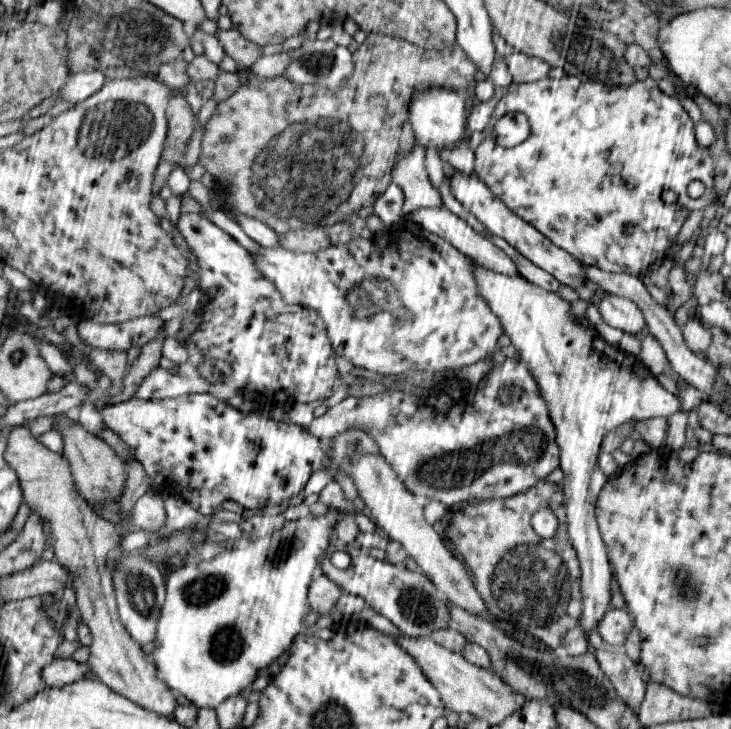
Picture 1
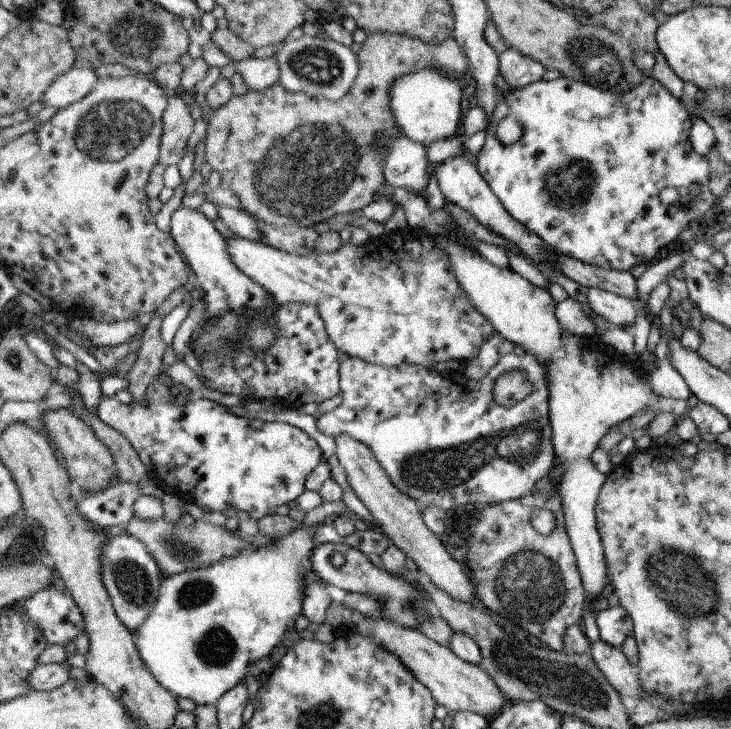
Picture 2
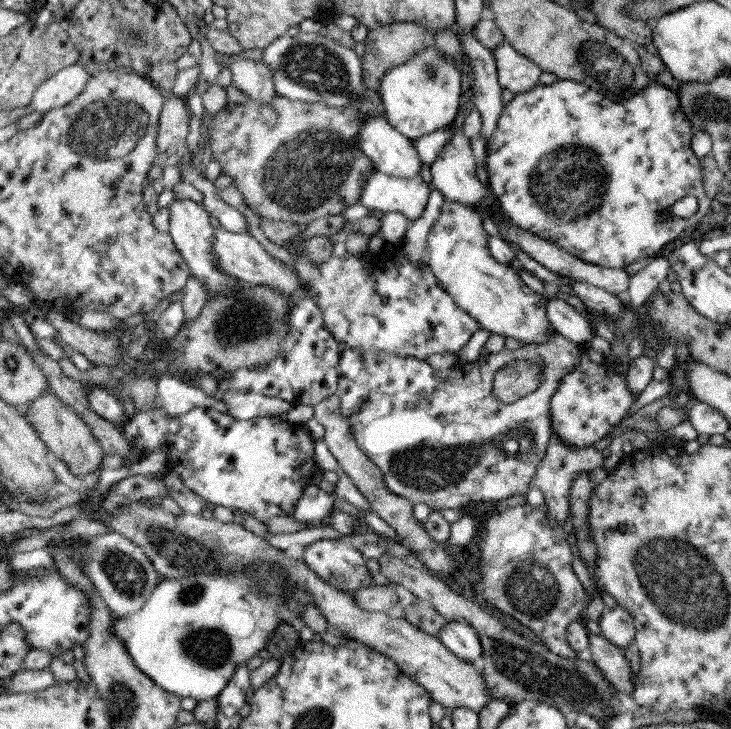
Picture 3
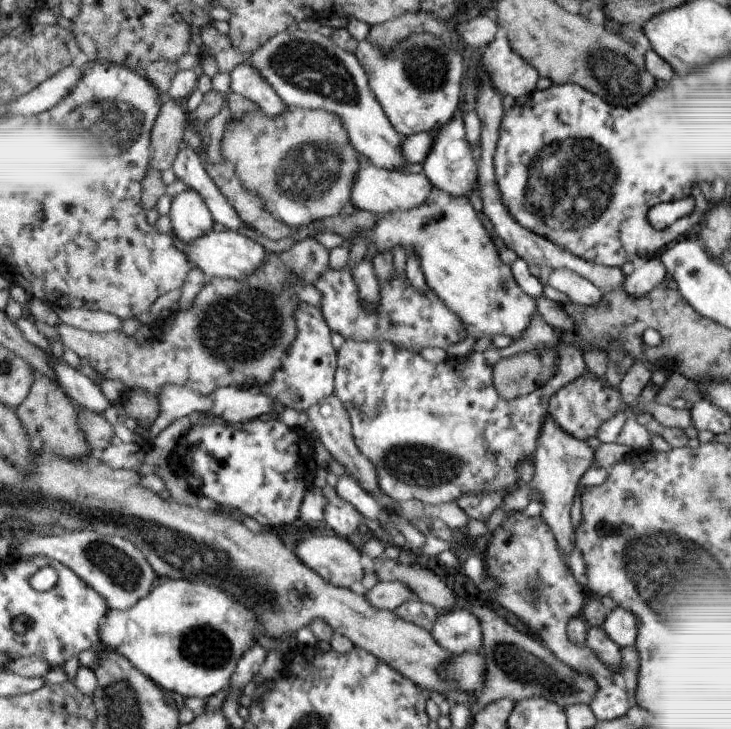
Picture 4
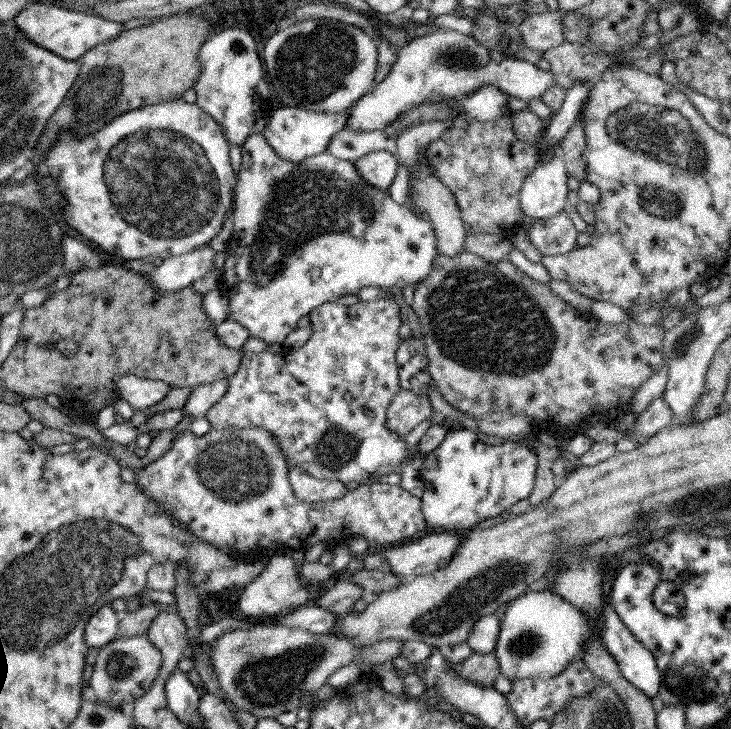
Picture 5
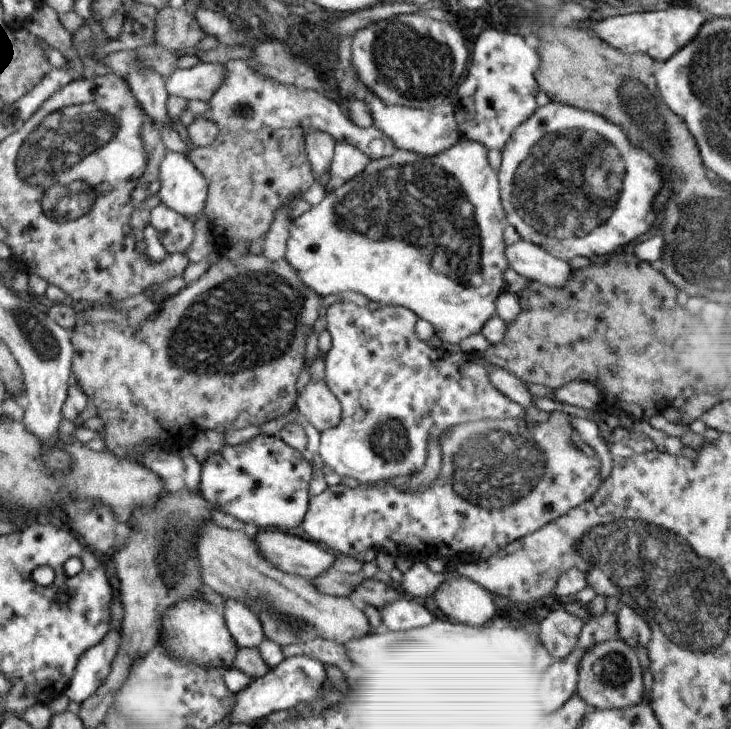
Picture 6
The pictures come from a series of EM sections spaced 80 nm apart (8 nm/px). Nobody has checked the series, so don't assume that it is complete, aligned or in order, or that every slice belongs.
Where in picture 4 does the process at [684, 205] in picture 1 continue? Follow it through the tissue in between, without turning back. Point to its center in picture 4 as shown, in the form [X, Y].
[598, 169]

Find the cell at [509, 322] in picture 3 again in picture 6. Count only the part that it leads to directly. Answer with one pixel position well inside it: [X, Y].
[424, 233]

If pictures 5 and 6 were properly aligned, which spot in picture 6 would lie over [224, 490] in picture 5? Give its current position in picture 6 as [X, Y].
[506, 490]

